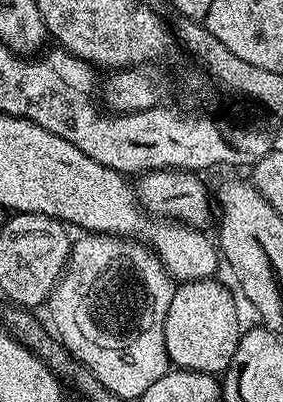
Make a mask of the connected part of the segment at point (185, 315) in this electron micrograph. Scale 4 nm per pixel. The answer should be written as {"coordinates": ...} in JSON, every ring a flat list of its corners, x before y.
{"coordinates":[[217,279,187,281,174,288,171,307,167,307,164,335,167,355,176,368,214,375,224,374,235,355,235,347,239,347,242,332,243,324,241,325,241,313,237,310,237,301,233,298,232,291,227,286,220,285]]}

